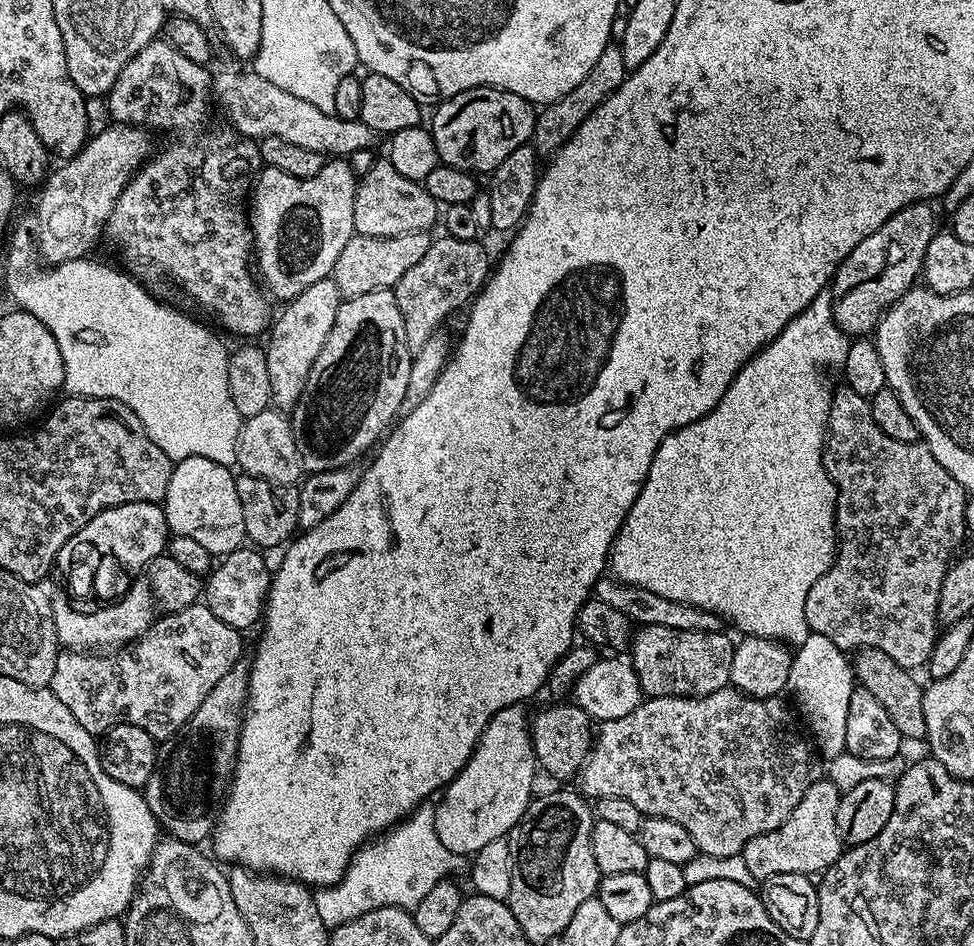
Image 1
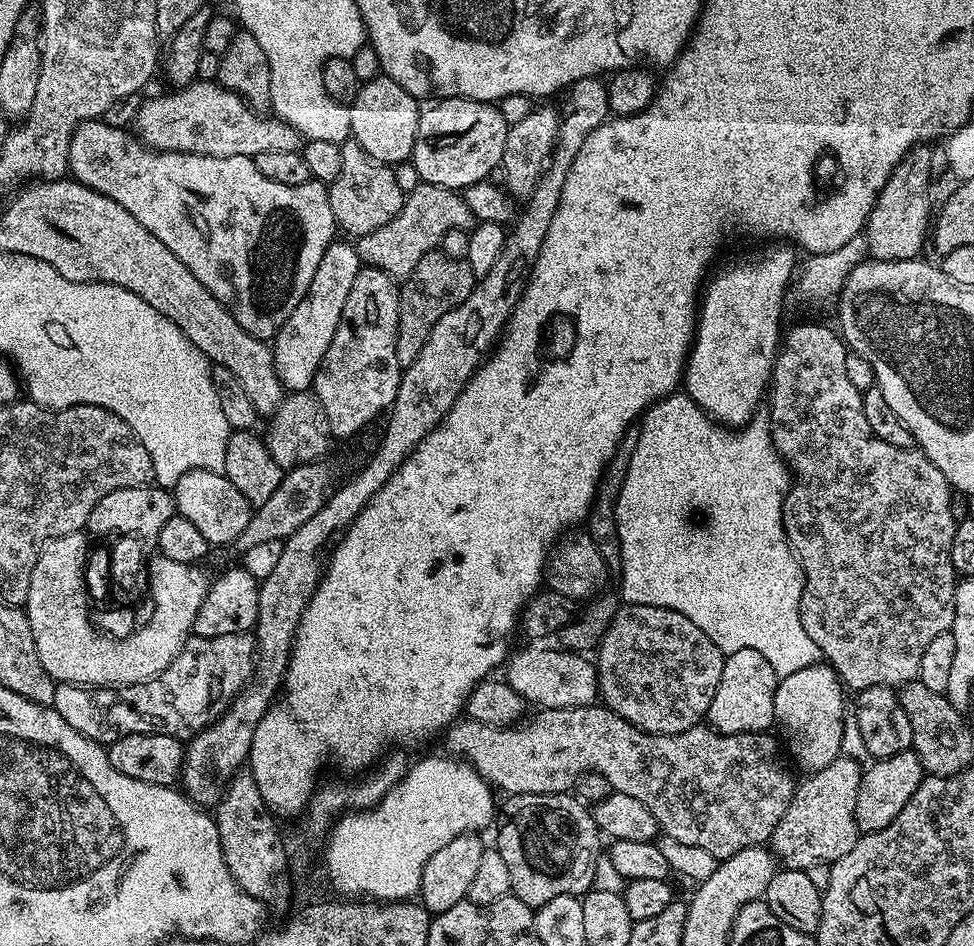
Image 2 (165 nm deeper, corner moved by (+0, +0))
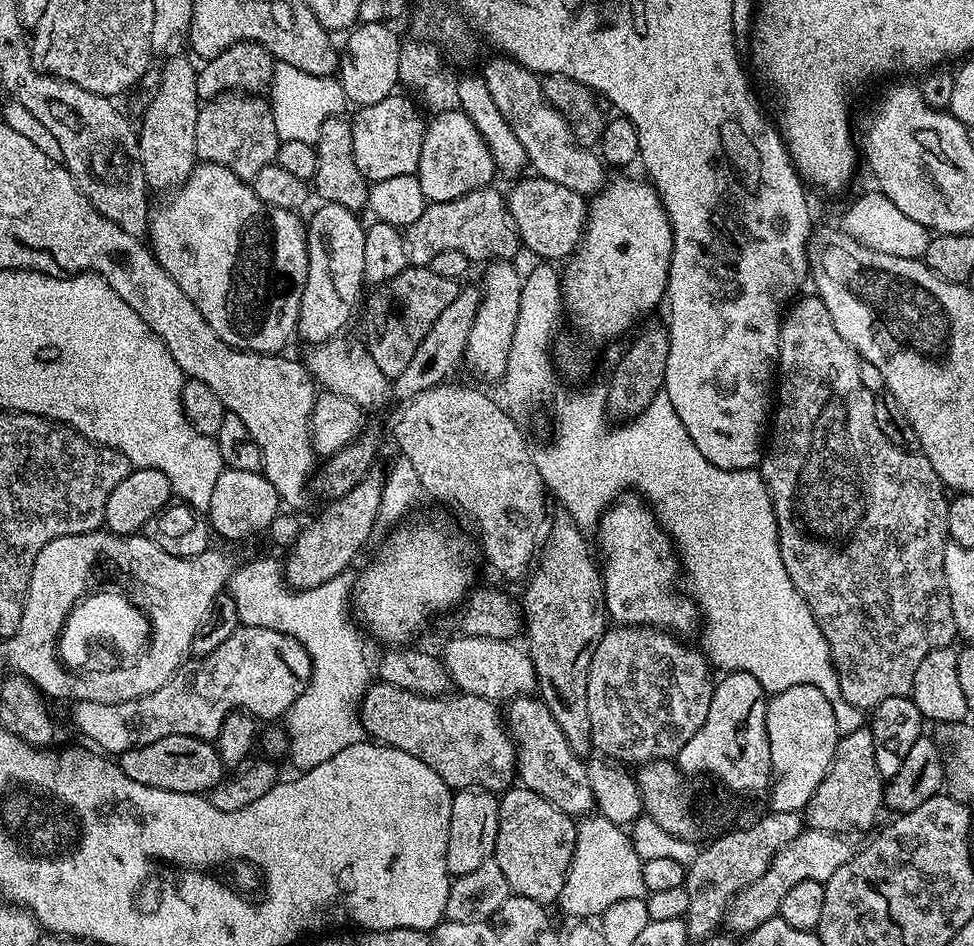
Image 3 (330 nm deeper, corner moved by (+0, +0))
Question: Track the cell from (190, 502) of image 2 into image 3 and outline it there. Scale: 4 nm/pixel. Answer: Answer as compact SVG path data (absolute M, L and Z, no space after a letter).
M225 468L218 478L212 492L207 493L208 512L206 519L211 531L228 540L244 540L247 536L256 536L267 533L268 527L277 513L281 511L282 501L280 495L274 490L264 477L263 471L234 470Z

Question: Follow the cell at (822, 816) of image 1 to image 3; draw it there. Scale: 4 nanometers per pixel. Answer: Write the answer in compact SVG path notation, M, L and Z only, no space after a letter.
M865 726L845 732L836 743L832 764L826 778L814 790L808 805L804 807L802 820L814 830L826 830L837 834L864 832L882 812L886 780L878 774L878 762L874 762L874 738L871 727Z

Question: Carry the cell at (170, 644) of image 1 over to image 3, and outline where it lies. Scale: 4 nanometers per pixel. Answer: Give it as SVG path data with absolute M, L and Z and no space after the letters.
M241 626L234 630L234 634L230 634L230 638L226 638L226 642L222 642L222 646L210 650L210 654L185 659L180 669L168 679L168 683L158 690L136 700L123 700L117 704L75 701L71 705L72 720L86 739L93 740L88 742L108 754L119 754L138 746L150 746L150 742L158 742L158 738L171 736L189 736L212 742L222 730L224 719L237 710L247 712L260 722L276 722L284 718L294 705L294 700L305 690L310 678L310 654L298 641L278 630Z

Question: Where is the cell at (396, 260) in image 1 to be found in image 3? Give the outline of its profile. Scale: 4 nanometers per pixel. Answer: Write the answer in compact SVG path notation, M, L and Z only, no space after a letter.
M492 186L476 188L450 202L429 203L422 216L403 229L409 265L431 265L434 254L442 254L442 250L458 250L458 254L466 254L469 262L511 261L522 245L512 225L505 197L494 189Z

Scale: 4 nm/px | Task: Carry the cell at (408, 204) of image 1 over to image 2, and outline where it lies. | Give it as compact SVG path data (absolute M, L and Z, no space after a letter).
M345 140L340 149L342 168L338 178L327 185L330 210L334 210L336 227L341 233L349 232L349 237L359 238L378 230L378 226L386 226L390 218L400 213L406 198L395 180L395 171L370 160L356 140Z

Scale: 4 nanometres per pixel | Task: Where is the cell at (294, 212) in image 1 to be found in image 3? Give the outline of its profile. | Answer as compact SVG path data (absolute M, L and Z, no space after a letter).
M197 163L192 173L186 178L186 182L175 189L171 196L172 201L169 204L162 205L157 212L155 209L150 216L152 255L166 270L166 274L170 274L170 278L174 278L174 282L178 282L178 286L186 294L186 298L190 298L190 302L194 302L194 306L198 306L198 310L202 314L202 318L206 318L210 330L214 330L214 334L218 334L218 338L222 338L222 342L226 342L231 348L242 348L246 352L283 353L287 349L284 347L287 346L288 339L297 335L298 310L302 302L302 290L306 286L308 233L305 221L303 219L299 220L296 217L299 215L293 209L270 206L266 202L262 202L262 198L258 198L258 194L254 194L249 181L240 180L236 174L226 170L226 166L218 166L217 164Z

